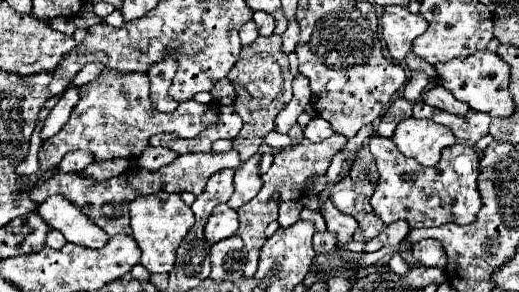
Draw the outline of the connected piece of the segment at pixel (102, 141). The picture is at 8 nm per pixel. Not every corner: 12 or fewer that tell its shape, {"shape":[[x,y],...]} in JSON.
{"shape":[[103,68],[39,150],[29,190],[65,152],[139,158],[149,138],[193,138],[217,106],[153,110],[147,74]]}

